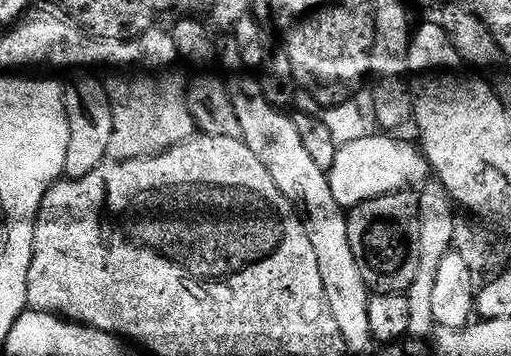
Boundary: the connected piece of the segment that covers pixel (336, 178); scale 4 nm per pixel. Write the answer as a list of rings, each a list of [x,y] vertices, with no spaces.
[[[368,133],[360,141],[352,141],[351,143],[343,143],[335,150],[334,160],[328,168],[330,184],[332,185],[332,195],[336,197],[338,204],[343,209],[353,209],[362,203],[367,203],[370,199],[375,199],[381,195],[393,195],[395,193],[405,192],[406,186],[421,173],[427,170],[428,164],[420,154],[419,148],[414,147],[410,143],[401,143],[398,139],[389,139],[389,134],[378,133],[382,135],[374,135]]]

